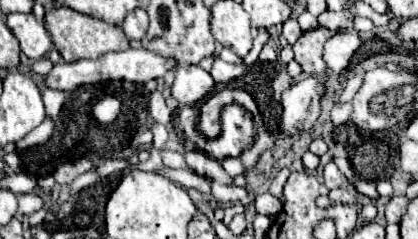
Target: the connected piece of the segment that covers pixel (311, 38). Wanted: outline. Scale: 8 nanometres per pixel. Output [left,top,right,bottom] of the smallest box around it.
[293,28,335,74]

